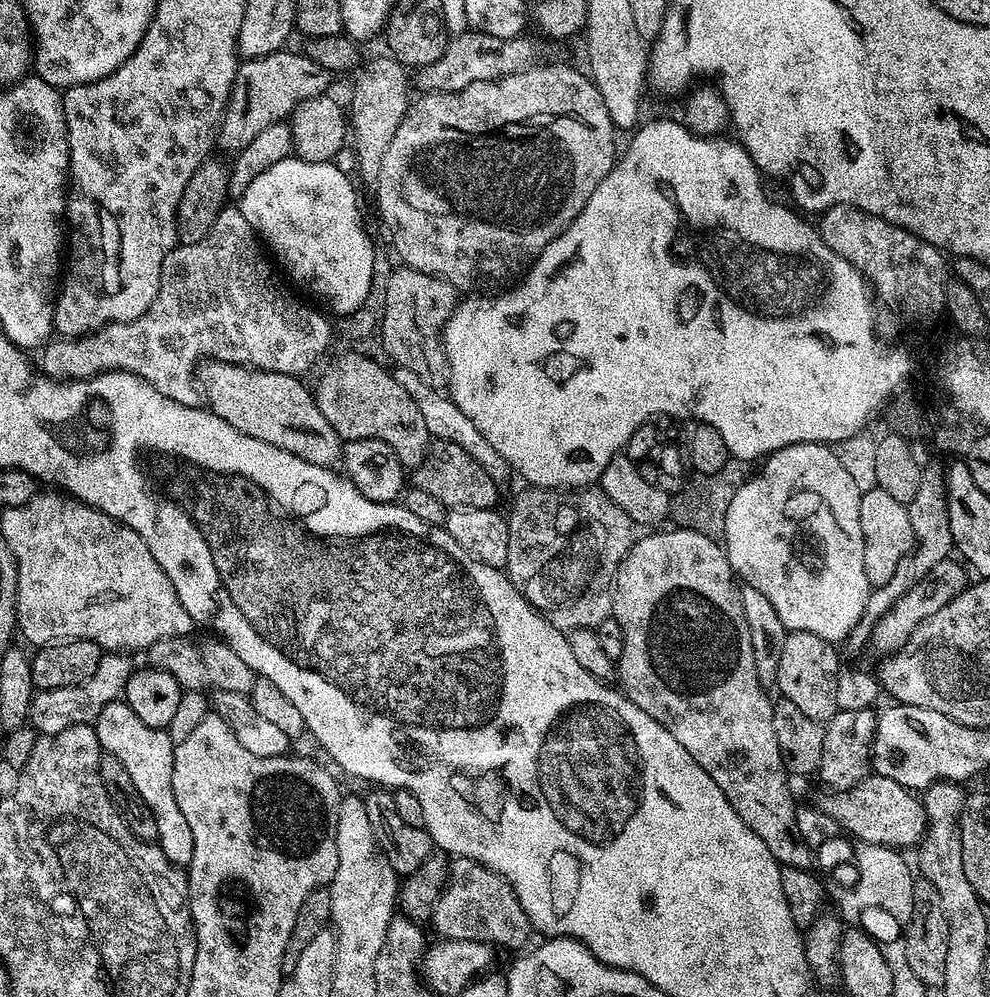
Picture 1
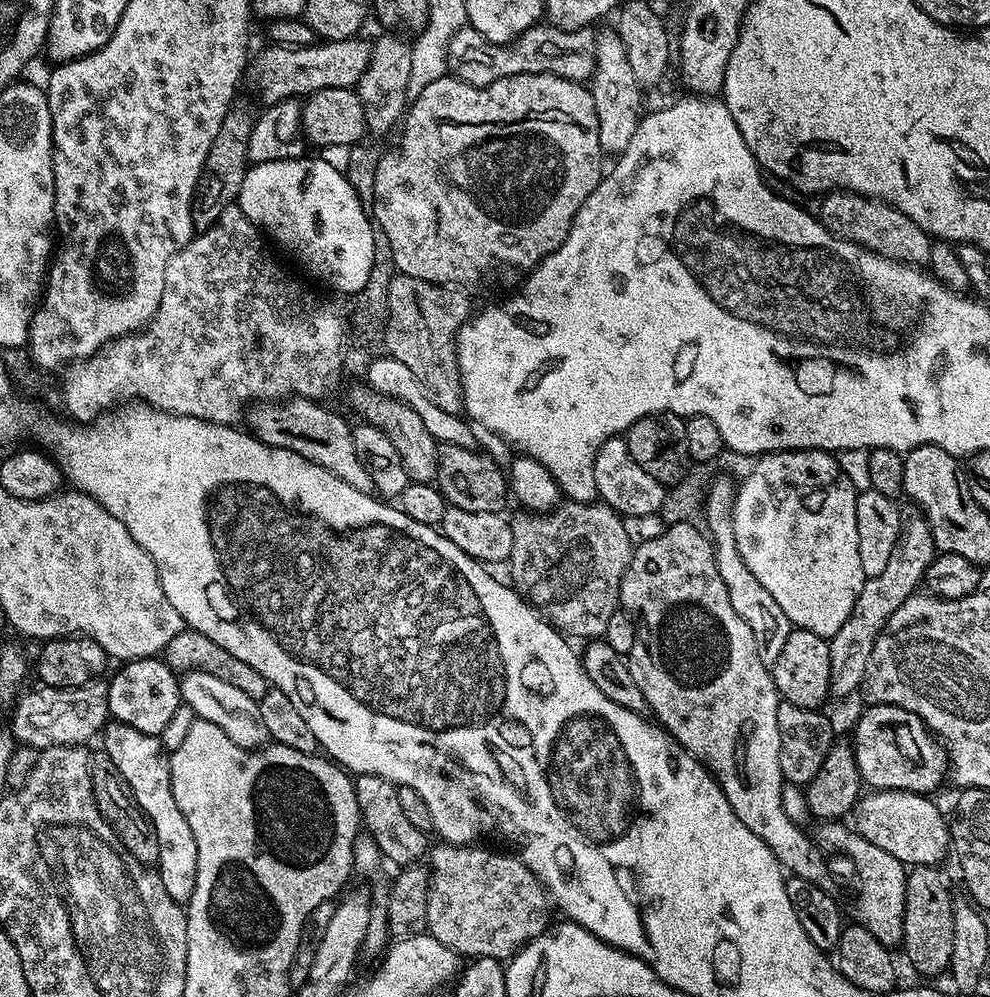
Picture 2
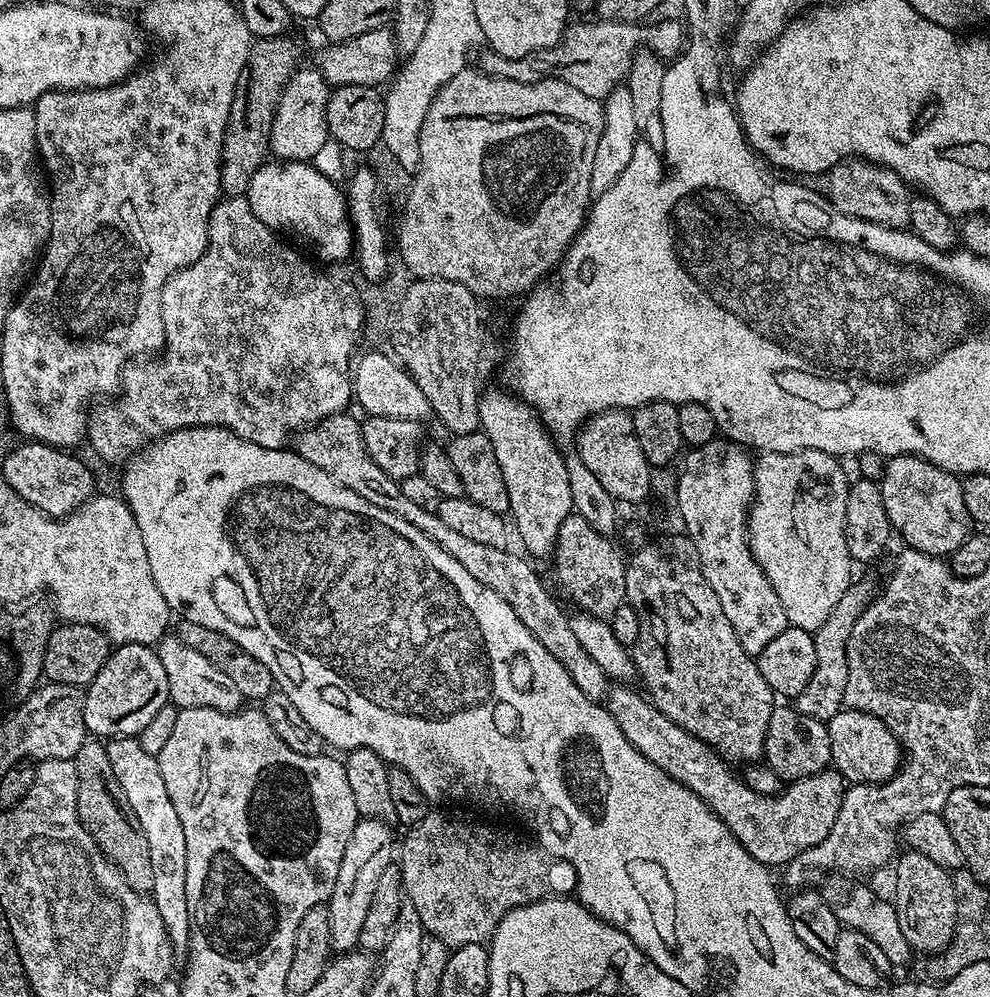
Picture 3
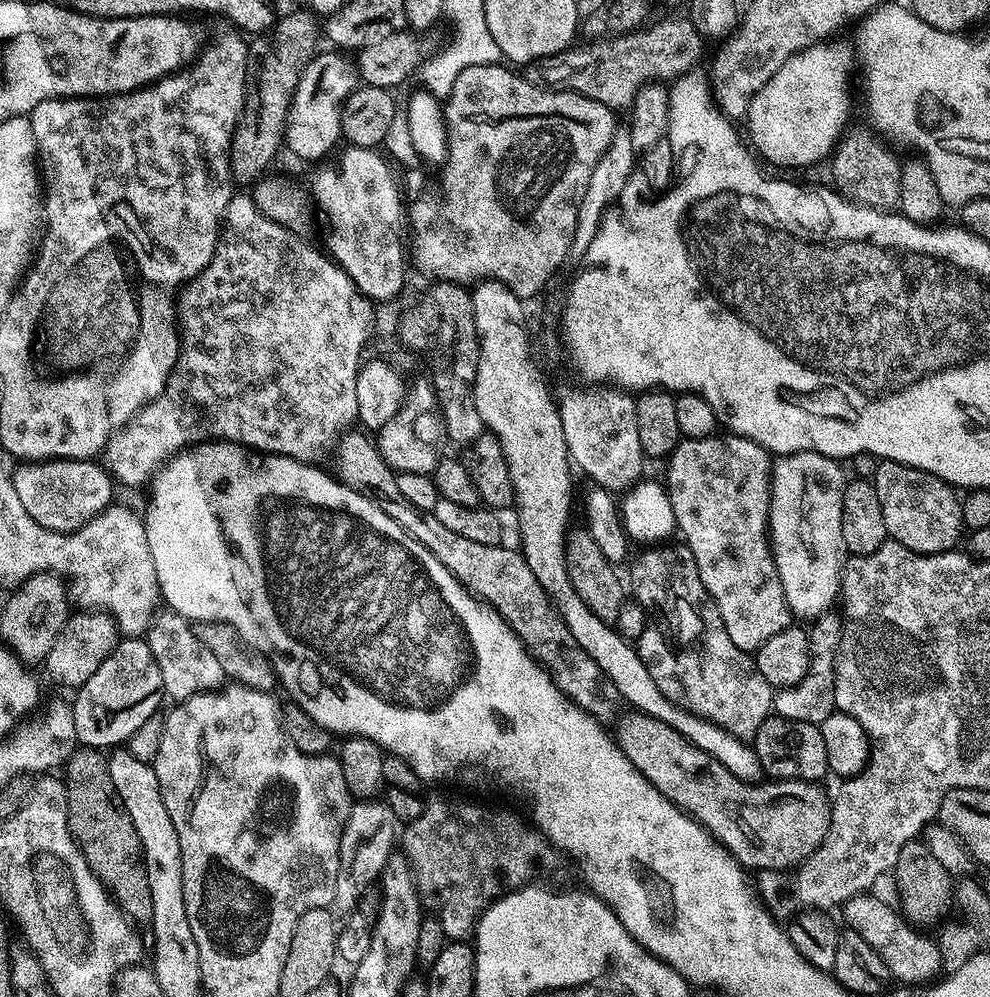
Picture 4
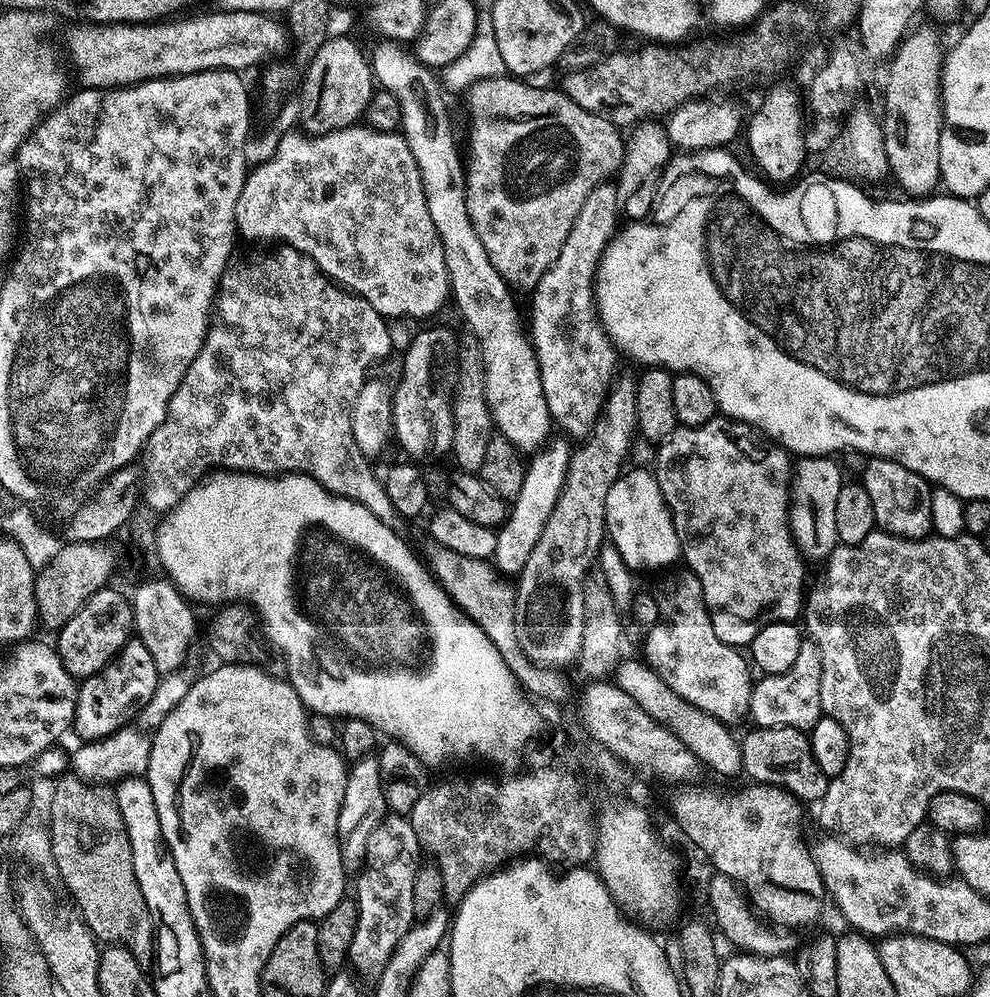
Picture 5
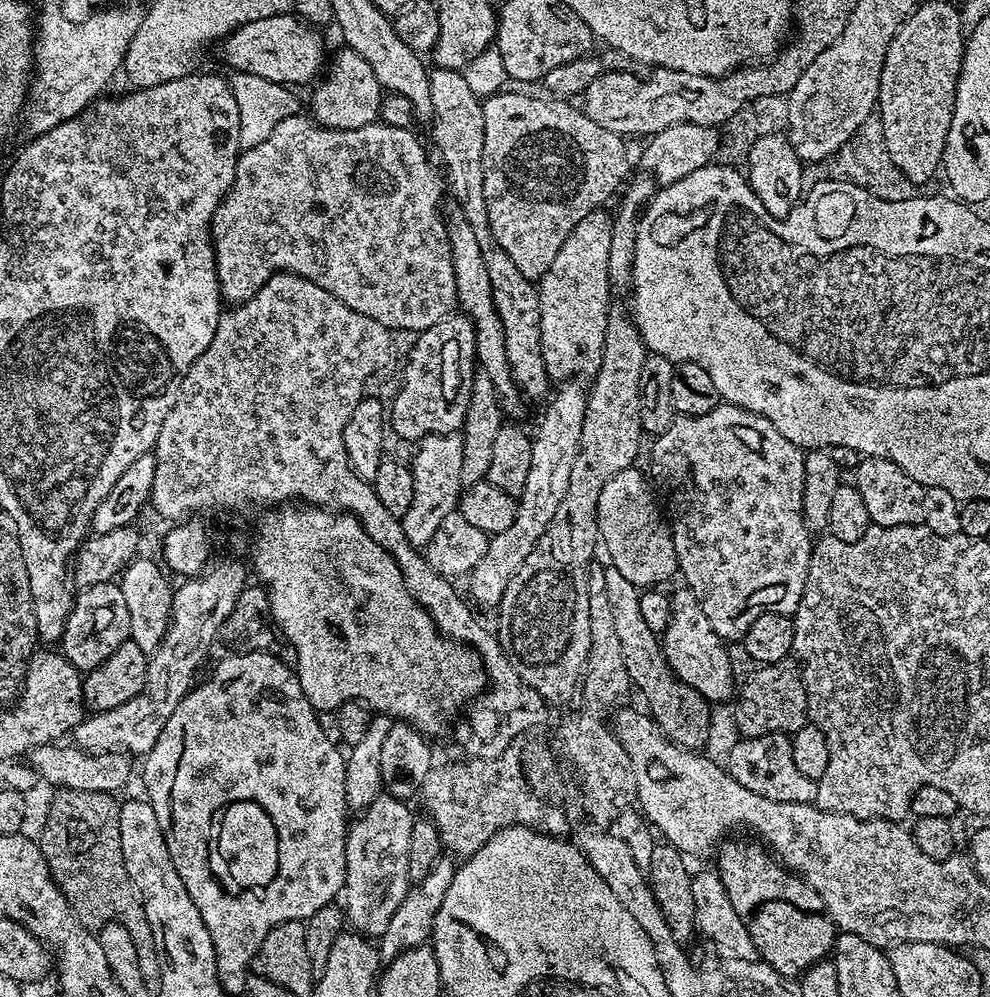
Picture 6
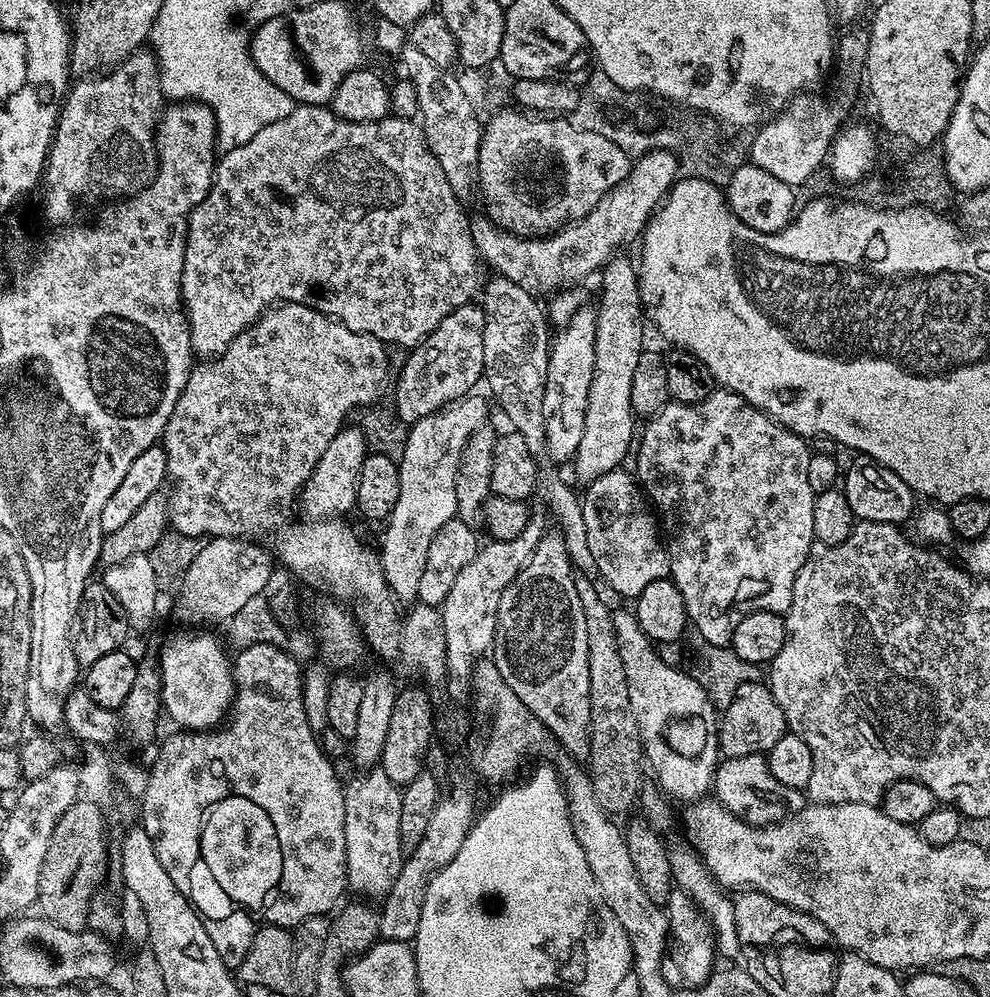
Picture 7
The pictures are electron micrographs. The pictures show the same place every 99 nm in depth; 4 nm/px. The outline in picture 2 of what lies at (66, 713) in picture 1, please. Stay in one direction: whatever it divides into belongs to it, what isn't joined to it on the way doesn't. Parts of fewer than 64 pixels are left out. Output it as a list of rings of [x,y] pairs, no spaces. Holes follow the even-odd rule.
[[[103,679],[91,680],[77,688],[36,686],[33,692],[26,692],[15,701],[16,713],[10,721],[12,734],[21,745],[39,750],[63,744],[84,746],[95,732],[97,735],[109,723],[108,685]]]

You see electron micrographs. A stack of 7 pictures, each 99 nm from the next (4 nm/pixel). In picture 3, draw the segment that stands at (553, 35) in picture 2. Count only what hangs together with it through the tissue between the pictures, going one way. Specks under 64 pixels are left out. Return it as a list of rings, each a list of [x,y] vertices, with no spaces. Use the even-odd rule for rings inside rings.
[[[592,18],[589,24],[572,22],[565,28],[564,37],[554,46],[531,52],[529,56],[517,60],[484,50],[478,68],[488,76],[500,76],[504,80],[525,80],[528,84],[533,84],[535,80],[555,77],[574,86],[574,90],[582,90],[582,94],[602,102],[615,88],[621,87],[627,81],[632,59],[645,46],[661,58],[675,58],[684,51],[686,28],[677,20],[660,20],[657,24],[649,23],[647,26],[640,22],[623,24],[599,18]]]

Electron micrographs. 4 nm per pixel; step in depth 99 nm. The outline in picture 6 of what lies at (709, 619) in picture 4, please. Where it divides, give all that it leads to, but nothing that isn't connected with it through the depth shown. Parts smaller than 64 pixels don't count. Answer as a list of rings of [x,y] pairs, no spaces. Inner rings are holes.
[[[680,586],[676,593],[671,593],[672,613],[666,630],[662,633],[664,657],[670,670],[686,686],[690,686],[706,701],[733,699],[738,688],[738,680],[732,677],[732,660],[728,657],[725,641],[706,622],[701,607],[694,598],[692,591]]]

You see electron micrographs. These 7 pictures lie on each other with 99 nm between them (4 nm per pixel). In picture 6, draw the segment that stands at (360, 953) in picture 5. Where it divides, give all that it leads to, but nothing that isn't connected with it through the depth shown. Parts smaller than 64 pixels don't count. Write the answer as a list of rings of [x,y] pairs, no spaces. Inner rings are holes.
[[[381,794],[369,808],[351,821],[346,850],[346,874],[342,889],[342,907],[346,920],[362,936],[379,938],[386,934],[390,918],[410,891],[408,863],[410,862],[410,830],[414,813],[402,800]]]

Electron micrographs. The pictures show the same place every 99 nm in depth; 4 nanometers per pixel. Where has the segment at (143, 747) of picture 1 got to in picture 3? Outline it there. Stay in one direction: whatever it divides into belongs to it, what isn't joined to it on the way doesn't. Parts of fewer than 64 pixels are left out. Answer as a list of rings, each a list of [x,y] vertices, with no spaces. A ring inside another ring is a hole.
[[[117,736],[109,739],[107,745],[114,778],[118,778],[118,786],[122,786],[132,817],[138,822],[142,834],[146,834],[146,846],[150,846],[150,867],[154,869],[152,901],[158,906],[158,914],[162,914],[173,953],[180,958],[187,957],[190,910],[186,902],[186,833],[182,831],[182,821],[178,818],[178,810],[174,810],[174,802],[170,802],[170,794],[166,794],[160,761],[146,753],[134,736]]]

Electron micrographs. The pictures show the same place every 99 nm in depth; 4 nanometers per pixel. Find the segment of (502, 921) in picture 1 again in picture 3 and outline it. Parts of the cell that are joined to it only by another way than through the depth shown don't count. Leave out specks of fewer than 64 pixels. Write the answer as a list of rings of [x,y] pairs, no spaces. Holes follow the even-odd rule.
[[[436,810],[422,822],[407,829],[408,837],[398,848],[398,865],[407,903],[418,910],[420,925],[431,939],[440,940],[450,950],[491,941],[502,918],[523,904],[543,900],[548,892],[548,864],[545,853],[535,843],[527,844],[492,824],[471,824],[452,820]]]

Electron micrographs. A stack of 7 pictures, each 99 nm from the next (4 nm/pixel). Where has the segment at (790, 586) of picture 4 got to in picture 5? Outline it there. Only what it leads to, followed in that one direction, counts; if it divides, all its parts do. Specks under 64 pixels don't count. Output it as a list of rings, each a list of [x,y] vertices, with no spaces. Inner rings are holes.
[[[806,456],[795,461],[792,469],[792,487],[788,502],[788,525],[792,540],[805,561],[827,561],[838,546],[834,510],[838,507],[838,494],[842,483],[842,468],[828,456]]]

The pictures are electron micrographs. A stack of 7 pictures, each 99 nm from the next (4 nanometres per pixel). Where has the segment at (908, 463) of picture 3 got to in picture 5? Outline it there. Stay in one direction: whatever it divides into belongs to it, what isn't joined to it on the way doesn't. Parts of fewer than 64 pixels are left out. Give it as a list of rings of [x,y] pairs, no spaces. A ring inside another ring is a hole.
[[[885,456],[872,458],[862,475],[866,494],[870,494],[870,506],[874,506],[876,528],[892,536],[901,536],[907,540],[925,539],[932,528],[932,492],[933,485],[923,480],[917,472],[906,470]]]

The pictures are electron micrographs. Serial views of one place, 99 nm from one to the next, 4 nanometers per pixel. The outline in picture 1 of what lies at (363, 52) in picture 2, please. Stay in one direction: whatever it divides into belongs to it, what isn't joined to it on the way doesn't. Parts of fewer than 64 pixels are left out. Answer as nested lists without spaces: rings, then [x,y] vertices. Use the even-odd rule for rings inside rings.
[[[281,50],[265,56],[248,58],[237,67],[236,81],[224,107],[224,119],[218,129],[218,144],[229,154],[235,154],[246,147],[266,126],[287,121],[300,103],[329,91],[330,73],[316,65],[299,51]]]

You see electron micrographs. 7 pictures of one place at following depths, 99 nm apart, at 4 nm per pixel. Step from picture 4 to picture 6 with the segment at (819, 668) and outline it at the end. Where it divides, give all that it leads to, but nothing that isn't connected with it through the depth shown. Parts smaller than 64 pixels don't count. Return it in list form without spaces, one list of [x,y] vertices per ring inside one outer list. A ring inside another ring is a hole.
[[[760,666],[755,671],[745,684],[743,681],[734,700],[736,728],[741,737],[765,736],[767,732],[794,734],[809,723],[808,695],[804,681],[797,673],[795,676],[794,673],[787,672],[784,666]]]

